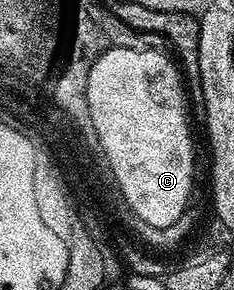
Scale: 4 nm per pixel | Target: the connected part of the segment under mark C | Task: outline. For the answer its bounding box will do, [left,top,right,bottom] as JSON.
[86,46,192,224]

